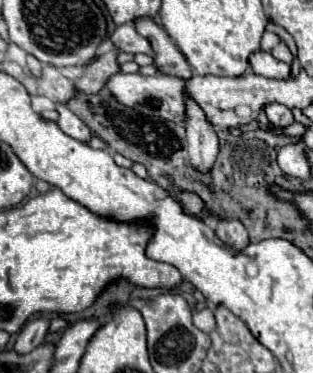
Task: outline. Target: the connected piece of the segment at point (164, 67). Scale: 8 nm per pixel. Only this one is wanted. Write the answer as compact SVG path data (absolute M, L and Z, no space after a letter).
M140 18L134 22L140 36L148 38L154 48L154 66L160 74L178 76L178 78L192 78L192 68L188 66L186 58L178 50L178 46L172 42L172 38L166 34L164 28L156 26L150 18Z

